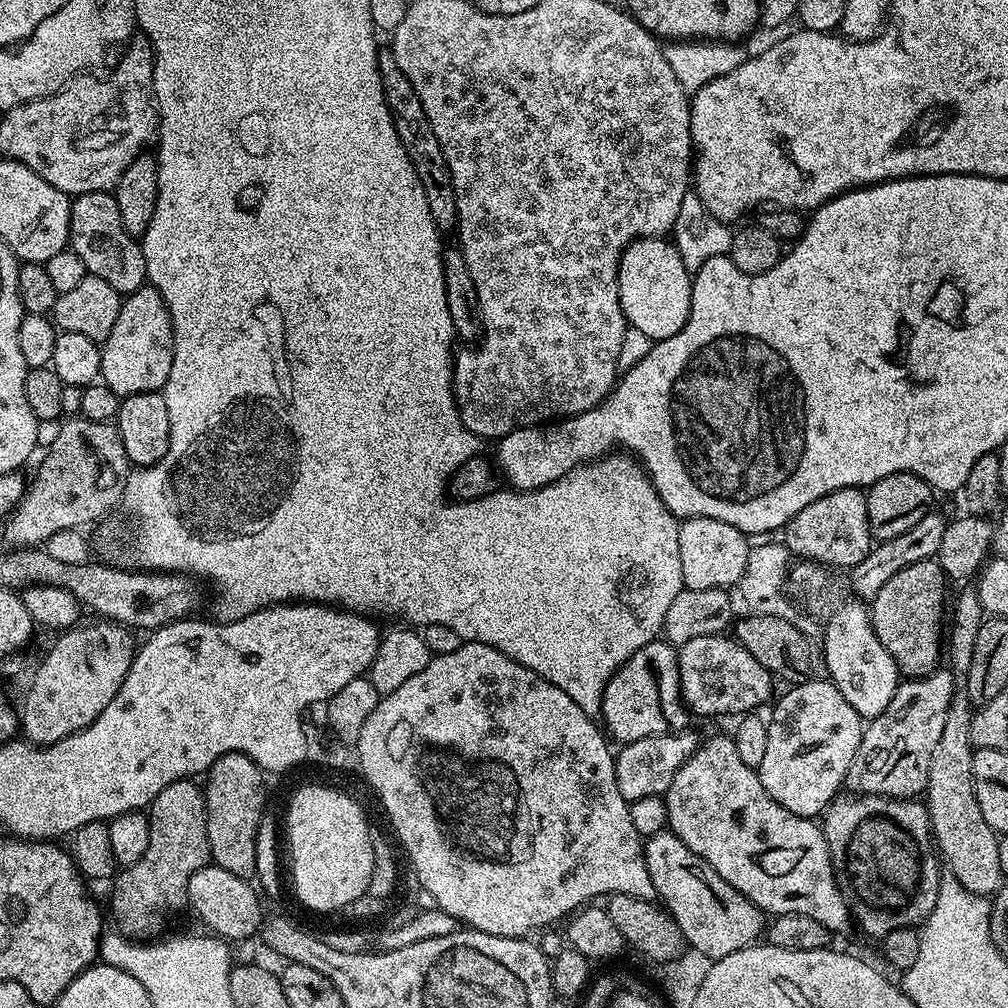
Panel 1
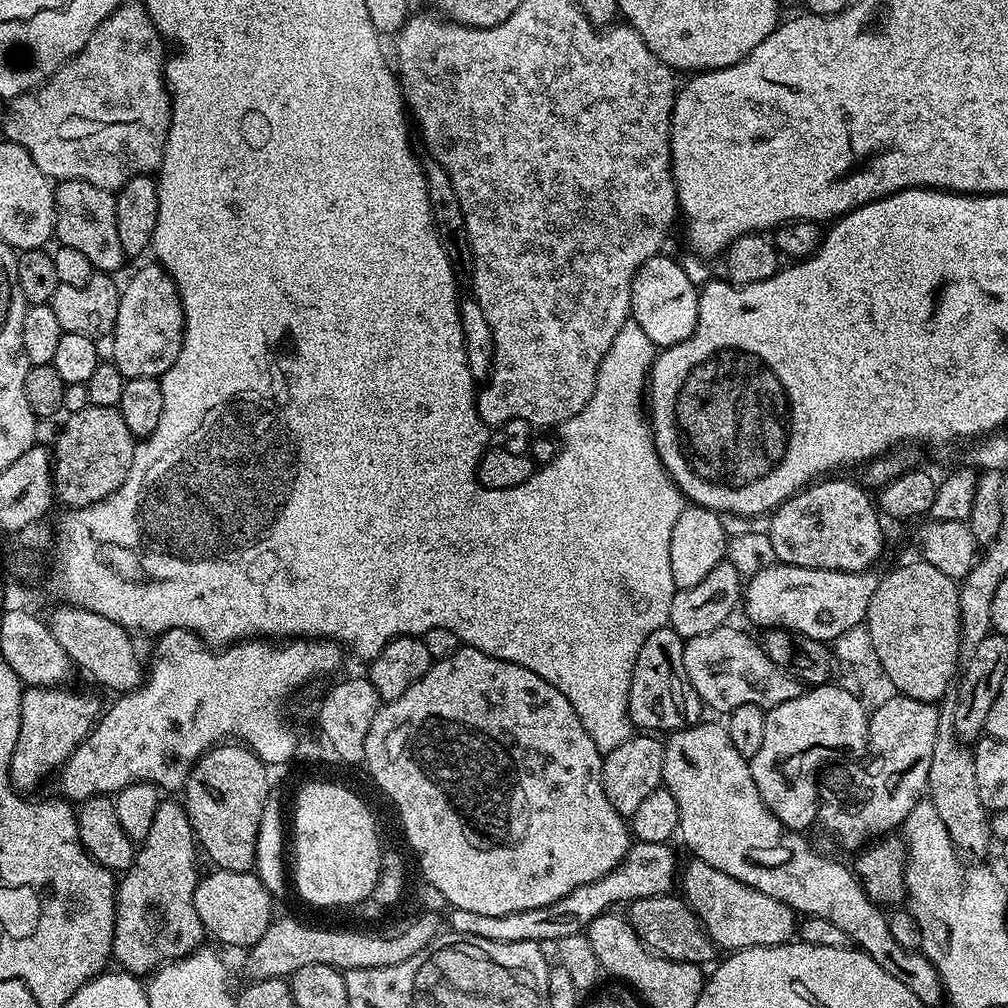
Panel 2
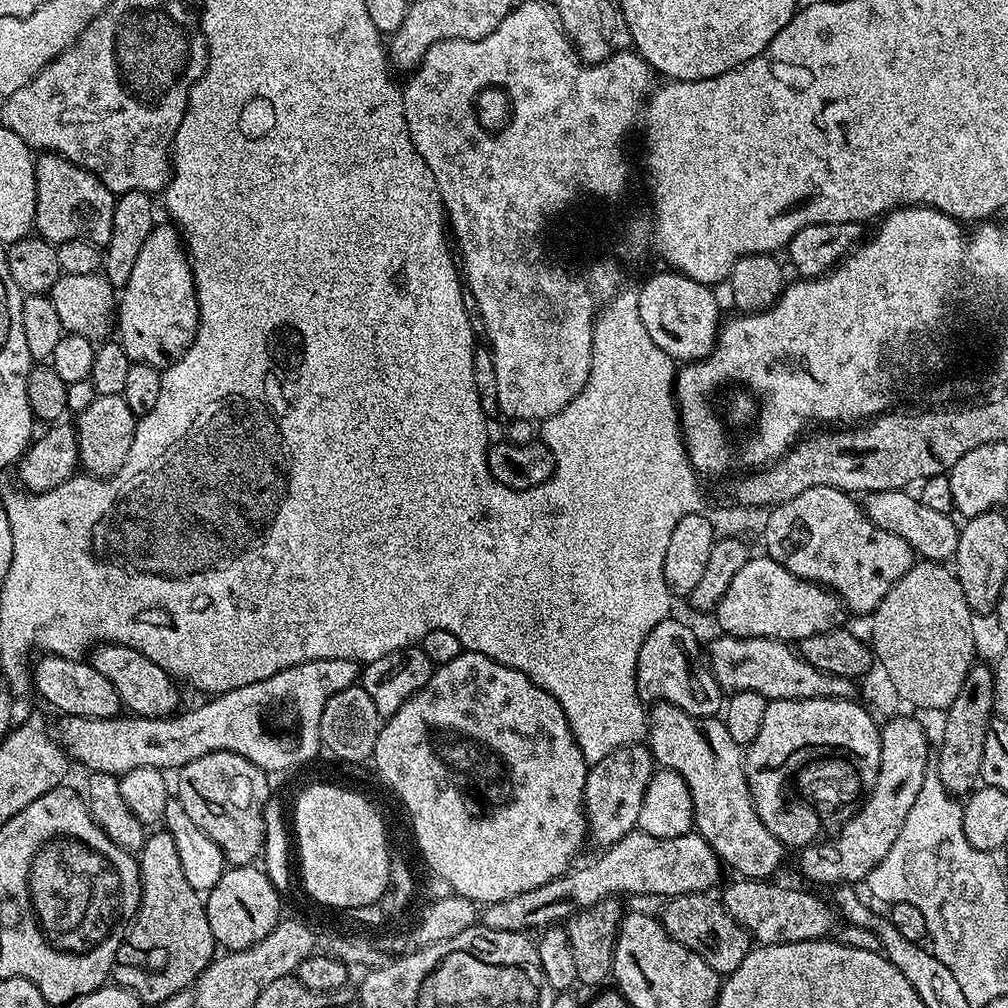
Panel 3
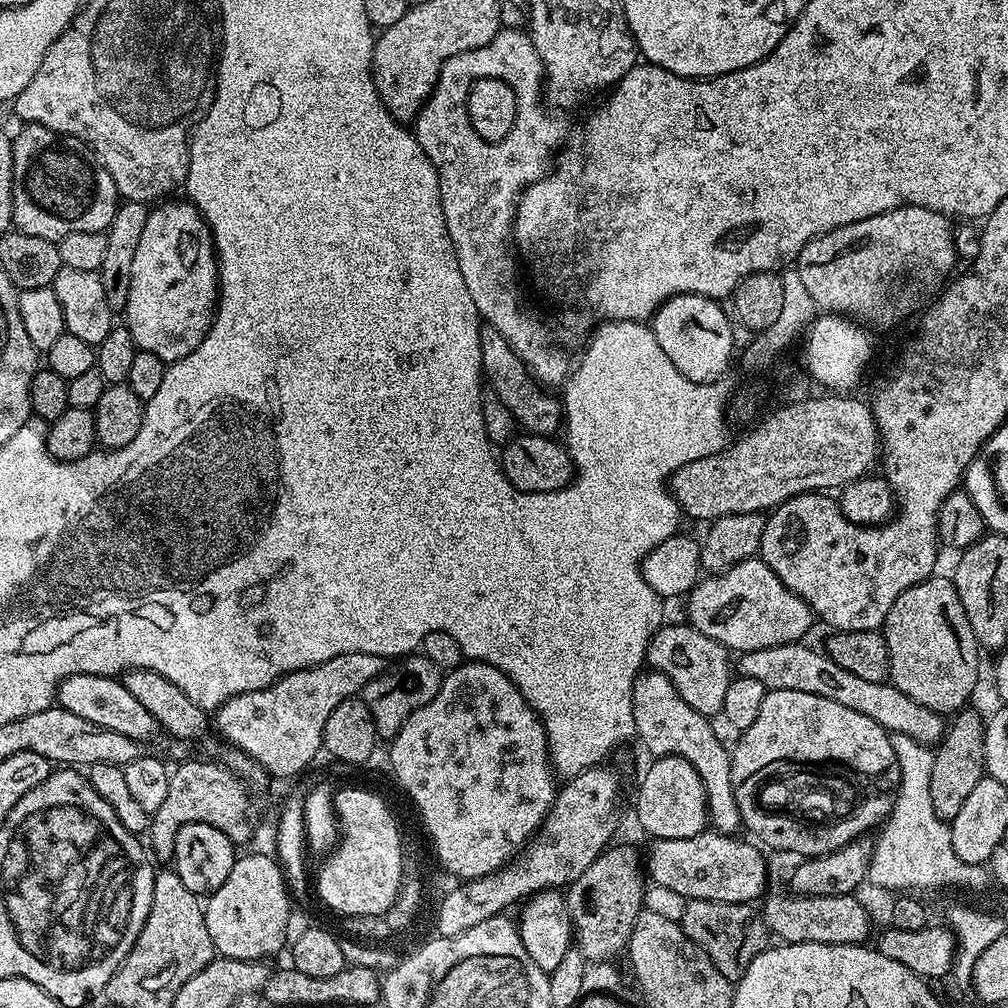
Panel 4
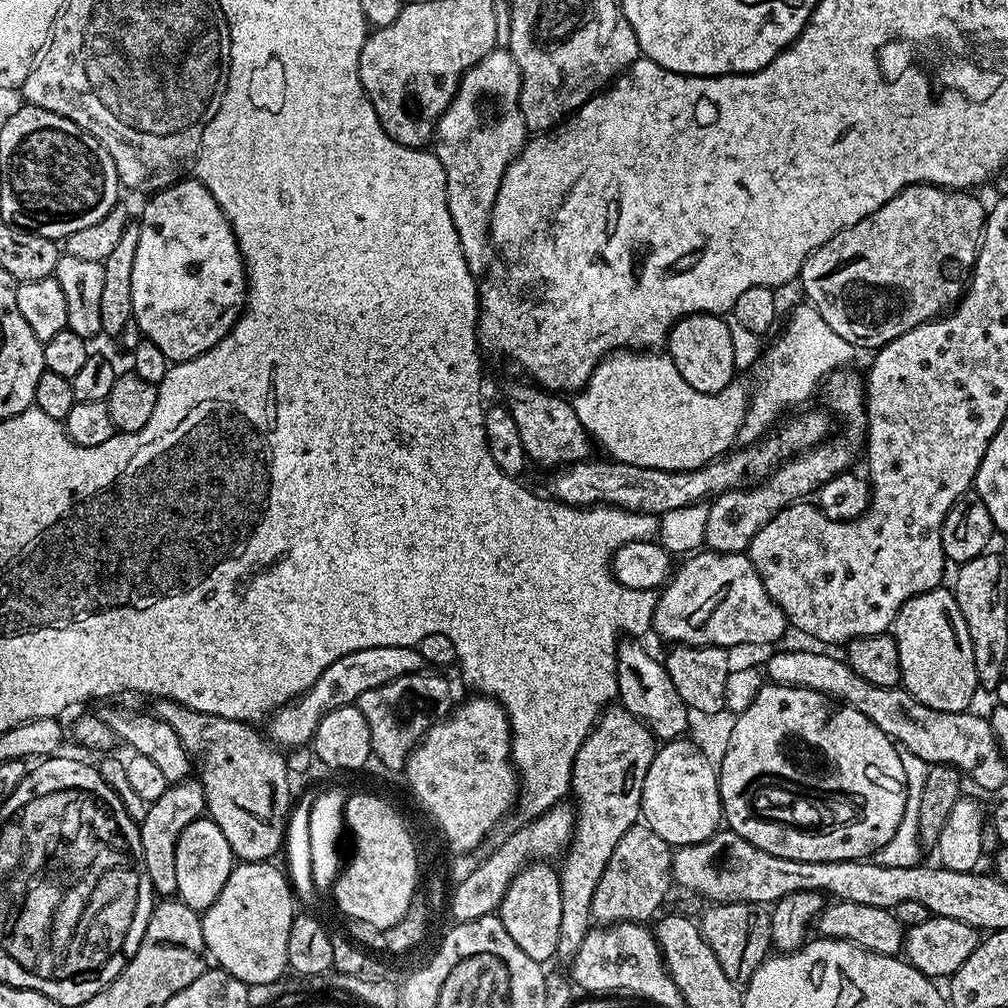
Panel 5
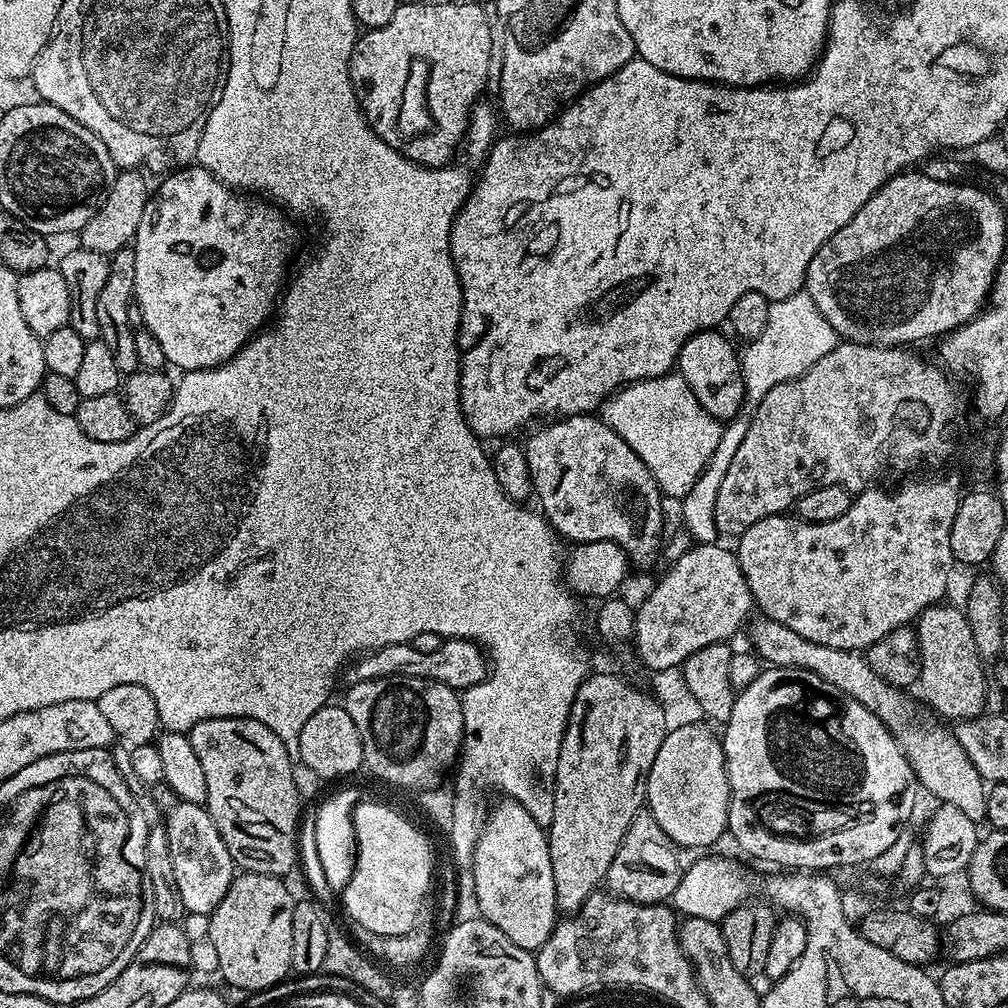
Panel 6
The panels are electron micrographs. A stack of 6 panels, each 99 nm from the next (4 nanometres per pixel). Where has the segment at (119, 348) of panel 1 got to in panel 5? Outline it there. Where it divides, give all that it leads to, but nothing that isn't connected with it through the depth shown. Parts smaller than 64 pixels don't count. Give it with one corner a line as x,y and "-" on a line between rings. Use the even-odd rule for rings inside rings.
185,178
176,184
171,184
168,188
163,188
161,192
153,192
147,197
148,205
144,208
144,213
138,217
140,233
138,234
138,250
134,250
134,274
130,274
130,298
132,299
132,318
136,319
140,327
140,335
145,340
154,342
162,354
166,354
169,362
179,362
181,360
193,360
198,358
206,350
210,350
223,337
231,332
236,325
236,319
246,307
248,298
248,273
240,247
236,241
236,235
232,233
232,222
224,216
223,210
214,202
210,190
195,178

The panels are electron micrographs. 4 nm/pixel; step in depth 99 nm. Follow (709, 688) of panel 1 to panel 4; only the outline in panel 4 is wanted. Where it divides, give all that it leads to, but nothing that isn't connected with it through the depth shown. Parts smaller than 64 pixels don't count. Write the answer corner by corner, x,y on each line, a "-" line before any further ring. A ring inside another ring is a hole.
797,642
770,646
766,650
754,650
743,653
739,657
739,675
746,678
758,678
762,686
769,690
802,690
806,694
818,694
822,698
830,698
830,702
839,702
850,710
858,710
858,714
866,714
866,718
874,718
878,726
891,734
901,732
906,738
912,738
919,744
936,746
940,744
945,733
945,721
935,712
918,702
914,702
902,690
898,690
885,682
866,682
866,678
858,678
850,674
850,670
842,670
838,662
828,657
827,651
807,648
807,643

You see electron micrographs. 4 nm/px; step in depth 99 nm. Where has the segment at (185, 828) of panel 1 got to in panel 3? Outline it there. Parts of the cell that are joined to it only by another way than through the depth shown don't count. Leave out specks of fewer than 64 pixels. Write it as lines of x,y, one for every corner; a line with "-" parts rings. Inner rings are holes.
167,830
156,831
149,835
144,848
138,853
140,904
136,908
136,916
126,933
126,939
118,950
117,961
112,966
111,974
111,979
119,987
127,992
133,992
144,1006
148,1004
159,1006
171,996
191,989
196,979
208,969
218,952
216,939
210,930
205,901
201,893
196,892
194,886
190,886
186,873
182,871
182,861
178,858
178,846
174,846
174,838

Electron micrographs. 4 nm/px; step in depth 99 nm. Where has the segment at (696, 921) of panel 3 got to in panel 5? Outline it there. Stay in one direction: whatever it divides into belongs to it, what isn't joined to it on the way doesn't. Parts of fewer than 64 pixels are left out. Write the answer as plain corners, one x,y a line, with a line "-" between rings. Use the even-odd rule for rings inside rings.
713,903
701,916
698,916
700,932
706,938
710,950
714,950
714,958
718,958
718,966
726,970
726,978
730,978
738,986
747,985
749,978
760,969
760,965
768,959
773,951
770,934
771,911
763,904

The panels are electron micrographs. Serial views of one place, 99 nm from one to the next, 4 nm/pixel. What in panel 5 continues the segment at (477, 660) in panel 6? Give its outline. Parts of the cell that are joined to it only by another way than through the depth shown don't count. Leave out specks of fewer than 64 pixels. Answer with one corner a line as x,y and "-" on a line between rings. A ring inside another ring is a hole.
370,646
370,650
354,650
354,654
342,654
338,662
330,662
330,666
318,674
318,682
314,682
314,686
272,713
267,721
267,735
281,749
303,749
311,745
312,736
318,730
318,722
330,714
330,710
355,704
362,694
366,694
366,690
374,690
374,686
386,686
386,682
394,682
394,678
424,672
425,668
420,649
416,646

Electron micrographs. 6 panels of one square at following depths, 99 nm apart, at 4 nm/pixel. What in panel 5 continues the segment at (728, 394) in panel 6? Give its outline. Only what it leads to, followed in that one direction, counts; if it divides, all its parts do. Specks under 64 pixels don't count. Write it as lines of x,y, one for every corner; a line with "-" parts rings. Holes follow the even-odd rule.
694,314
693,316
683,316
675,326
668,331
666,341
666,354
678,366
678,374
694,386
694,390
699,392
720,392
728,384
733,383
736,372
736,344
732,341
733,329
726,326
726,322
719,316
710,314

